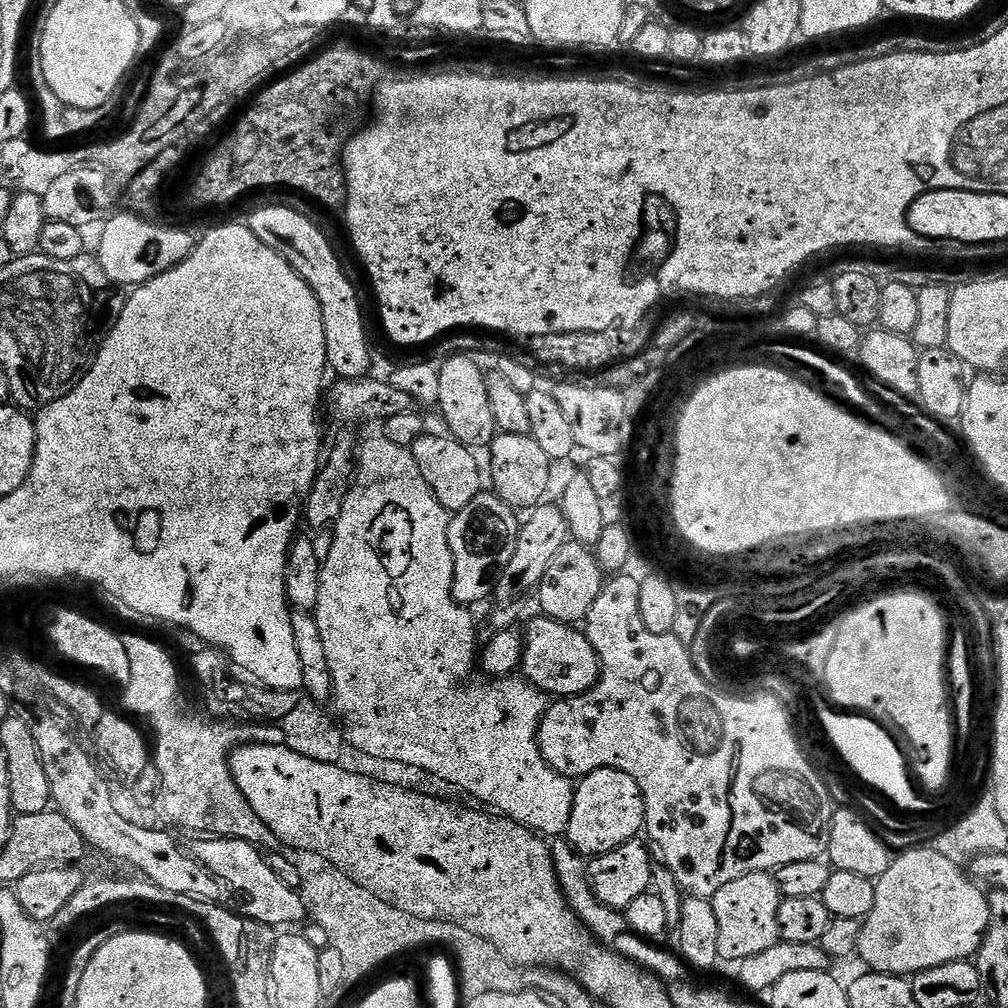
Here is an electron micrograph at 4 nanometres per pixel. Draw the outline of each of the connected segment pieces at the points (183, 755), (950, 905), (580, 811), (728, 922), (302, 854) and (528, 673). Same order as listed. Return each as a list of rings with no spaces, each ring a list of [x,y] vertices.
[[[128,634],[124,636],[124,645],[130,658],[130,682],[122,690],[125,708],[123,711],[139,721],[150,737],[150,760],[156,765],[160,775],[158,808],[164,811],[165,818],[173,824],[171,827],[185,828],[188,832],[196,832],[192,834],[203,834],[205,837],[238,838],[261,850],[275,849],[278,844],[276,836],[270,826],[266,826],[266,822],[262,822],[262,818],[254,814],[250,802],[246,802],[242,790],[238,790],[238,782],[234,782],[232,777],[230,757],[233,751],[246,744],[257,743],[258,736],[252,733],[251,726],[235,724],[236,720],[232,718],[211,720],[206,713],[199,712],[184,693],[184,680],[180,677],[180,668],[176,665],[175,658],[158,641],[151,640],[148,636]]]
[[[912,848],[909,852],[902,853],[901,856],[897,855],[893,859],[891,866],[875,881],[874,906],[870,910],[870,914],[864,917],[860,929],[859,959],[864,959],[869,964],[869,969],[872,972],[883,972],[886,976],[911,978],[916,973],[922,970],[930,970],[934,966],[946,966],[950,962],[958,962],[959,960],[968,960],[975,957],[976,951],[982,946],[984,935],[988,929],[990,910],[988,909],[988,898],[985,889],[965,869],[964,872],[946,853],[939,852],[936,848]]]
[[[617,768],[594,770],[583,777],[575,789],[574,810],[570,810],[566,839],[581,856],[601,856],[637,839],[645,831],[642,790],[630,774],[622,774],[622,770]]]
[[[755,872],[734,878],[734,882],[722,886],[722,890],[718,890],[718,894],[710,899],[718,918],[718,954],[721,961],[739,962],[754,954],[762,954],[762,950],[770,950],[770,946],[780,943],[778,906],[782,897],[773,873]]]
[[[287,849],[285,856],[301,877],[299,893],[304,909],[321,925],[330,937],[329,947],[334,948],[343,959],[343,975],[336,987],[347,989],[388,960],[420,946],[425,948],[450,947],[458,952],[462,967],[457,970],[461,995],[468,999],[486,993],[516,993],[525,989],[525,973],[519,965],[508,962],[492,942],[472,934],[457,923],[438,919],[418,918],[404,910],[390,906],[370,890],[358,885],[344,871],[338,870],[329,859],[313,851]]]
[[[539,619],[524,632],[523,679],[552,698],[577,696],[590,690],[600,677],[600,659],[587,636],[579,627],[557,620]]]

